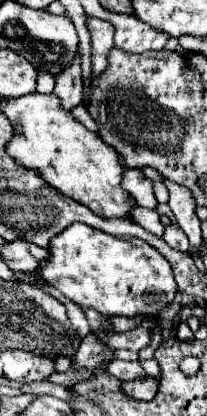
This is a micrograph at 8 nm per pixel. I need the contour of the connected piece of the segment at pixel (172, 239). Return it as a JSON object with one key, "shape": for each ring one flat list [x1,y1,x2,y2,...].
{"shape":[[167,226,165,228,165,242,175,248,175,250,181,250,181,252,187,252,189,250,189,240,187,240,187,234,179,228,179,226]]}

